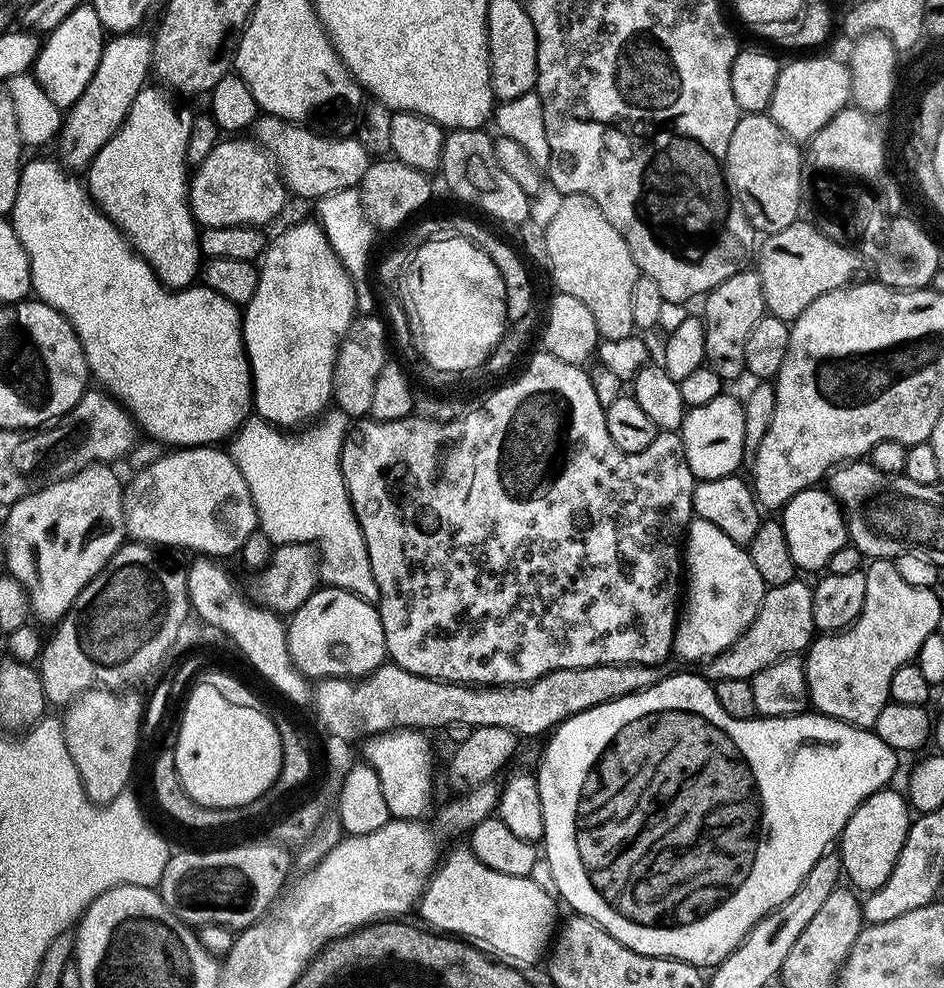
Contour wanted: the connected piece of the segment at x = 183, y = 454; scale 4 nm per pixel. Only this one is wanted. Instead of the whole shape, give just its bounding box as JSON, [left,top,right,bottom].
[124,446,258,558]

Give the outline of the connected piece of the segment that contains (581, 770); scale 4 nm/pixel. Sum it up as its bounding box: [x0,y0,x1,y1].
[534,672,898,970]

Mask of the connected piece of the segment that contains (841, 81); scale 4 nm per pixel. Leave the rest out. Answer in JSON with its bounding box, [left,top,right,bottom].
[767,54,852,142]

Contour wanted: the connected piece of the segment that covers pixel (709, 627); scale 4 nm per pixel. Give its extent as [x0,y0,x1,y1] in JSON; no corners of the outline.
[672,519,766,662]

